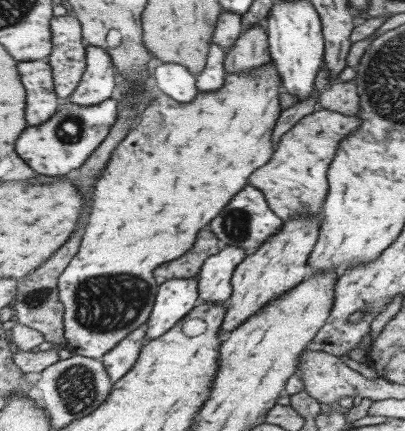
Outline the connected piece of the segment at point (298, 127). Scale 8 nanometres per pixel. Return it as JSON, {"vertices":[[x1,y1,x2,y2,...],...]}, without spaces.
{"vertices":[[316,109,308,116,298,119,291,129,288,129,280,141,270,160,256,169,248,183,259,189,270,211,283,222,292,217,316,217,320,215,325,193,327,192,328,165,338,149,340,141,360,127,360,118,348,116,326,109]]}

